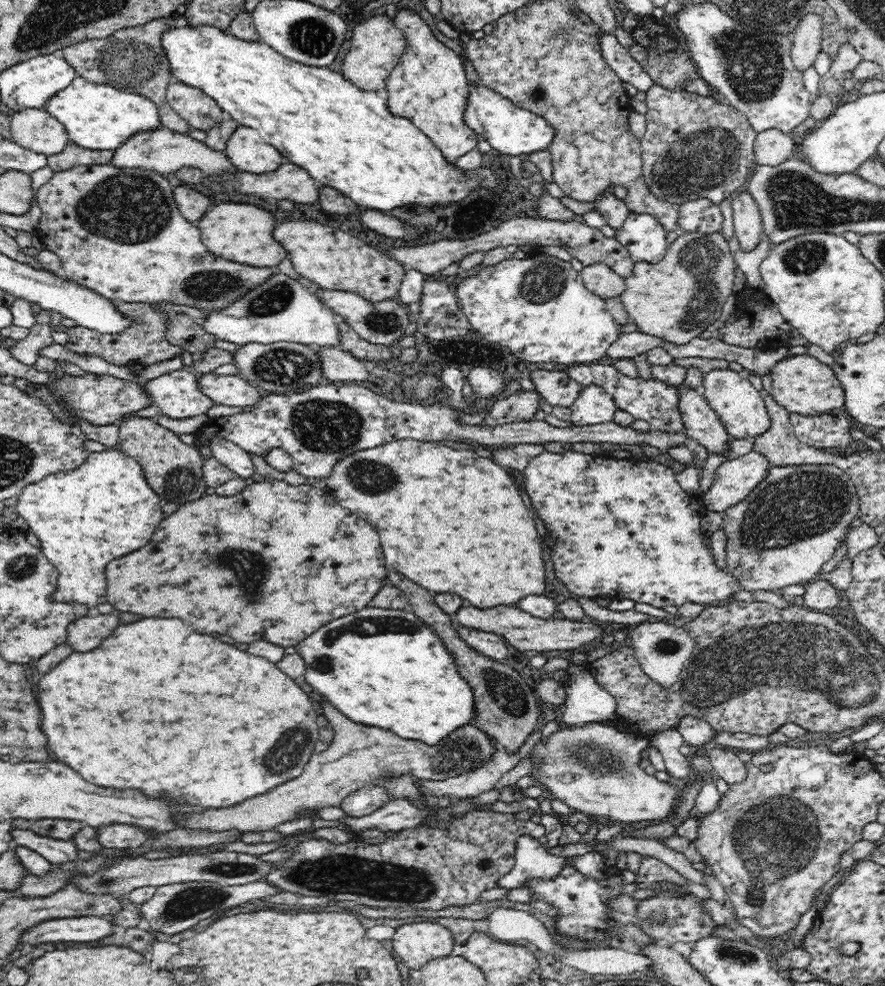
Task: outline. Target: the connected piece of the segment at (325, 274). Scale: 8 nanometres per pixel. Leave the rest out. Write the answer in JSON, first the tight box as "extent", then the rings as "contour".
{"extent":[272,220,406,301],"contour":[[[311,220],[285,221],[272,229],[272,238],[290,254],[297,273],[328,290],[346,290],[360,293],[371,301],[392,299],[396,296],[406,268],[394,258],[382,255],[339,228]]]}

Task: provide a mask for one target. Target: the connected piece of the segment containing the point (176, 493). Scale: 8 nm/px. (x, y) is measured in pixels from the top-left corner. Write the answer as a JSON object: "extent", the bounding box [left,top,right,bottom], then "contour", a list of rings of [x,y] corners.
{"extent":[117,417,208,505],"contour":[[[132,417],[122,423],[117,448],[141,466],[146,482],[163,503],[182,505],[206,495],[208,485],[202,472],[204,459],[199,450],[180,441],[179,435],[166,430],[155,419]]]}

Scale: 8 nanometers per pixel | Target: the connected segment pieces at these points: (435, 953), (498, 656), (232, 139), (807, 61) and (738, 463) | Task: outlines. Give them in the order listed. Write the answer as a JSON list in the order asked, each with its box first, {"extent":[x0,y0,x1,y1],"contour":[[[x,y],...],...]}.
[{"extent":[391,921,454,970],"contour":[[[422,921],[399,925],[391,943],[400,960],[409,969],[418,970],[431,960],[450,956],[454,939],[442,924]]]},{"extent":[455,625,508,662],"contour":[[[455,625],[455,631],[466,644],[478,654],[483,654],[497,662],[504,662],[508,656],[508,648],[504,639],[491,632],[480,632],[465,626]]]},{"extent":[225,126,286,174],"contour":[[[238,126],[229,136],[225,157],[238,171],[264,174],[286,162],[271,144],[266,144],[252,128]]]},{"extent":[792,12,822,72],"contour":[[[814,12],[801,16],[793,30],[792,59],[801,72],[813,66],[818,54],[822,51],[822,17]]]},{"extent":[701,451,771,512],"contour":[[[756,451],[724,462],[710,478],[708,490],[701,494],[704,507],[722,512],[736,506],[768,478],[771,467],[768,457]]]}]

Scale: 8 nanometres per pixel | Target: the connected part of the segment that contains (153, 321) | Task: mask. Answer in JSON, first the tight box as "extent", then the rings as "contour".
{"extent":[63,301,184,368],"contour":[[[114,301],[114,305],[123,318],[128,318],[128,321],[130,321],[128,328],[124,328],[116,334],[110,333],[105,336],[101,332],[83,327],[64,328],[68,334],[68,340],[63,347],[80,356],[101,356],[110,364],[128,367],[132,364],[139,364],[148,368],[148,366],[154,366],[154,364],[160,364],[164,360],[172,360],[172,358],[181,357],[184,354],[184,349],[180,346],[172,346],[165,339],[164,330],[166,330],[166,317],[168,315],[152,311],[154,304],[130,304]]]}

